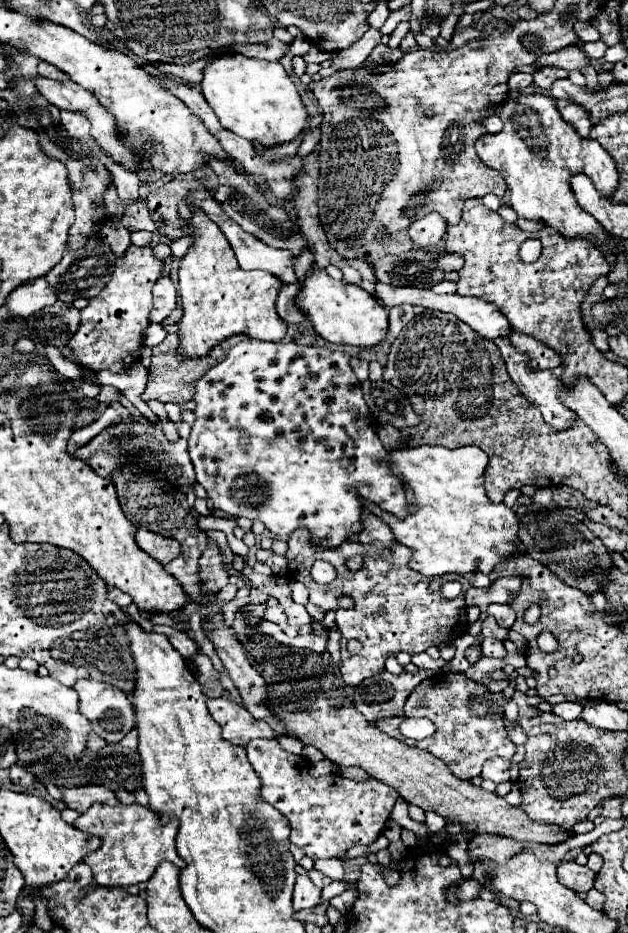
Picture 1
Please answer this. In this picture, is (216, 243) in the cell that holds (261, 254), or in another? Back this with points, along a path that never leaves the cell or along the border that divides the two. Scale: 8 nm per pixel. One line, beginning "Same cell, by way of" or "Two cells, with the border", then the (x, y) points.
Two cells, with the border (193, 208), (202, 209), (208, 215), (208, 218), (219, 226), (219, 229), (225, 234), (227, 241), (231, 244), (241, 269), (272, 273), (284, 285)

